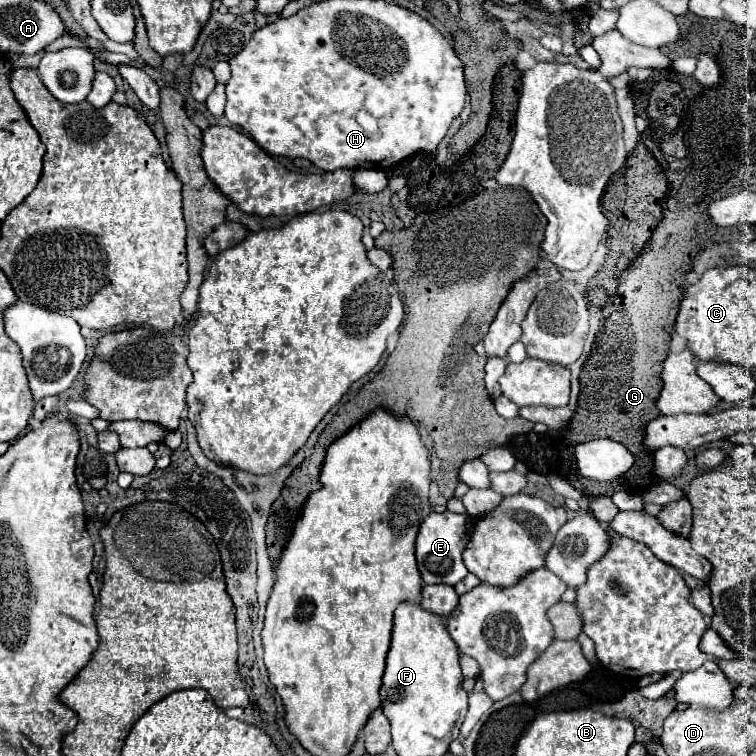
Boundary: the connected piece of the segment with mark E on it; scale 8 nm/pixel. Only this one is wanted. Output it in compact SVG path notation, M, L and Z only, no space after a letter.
M452 511L446 513L430 513L418 531L416 537L416 559L418 569L426 585L434 583L446 583L456 585L468 575L468 569L464 567L464 547L468 547L468 539L472 537L472 517L470 515L458 515Z

